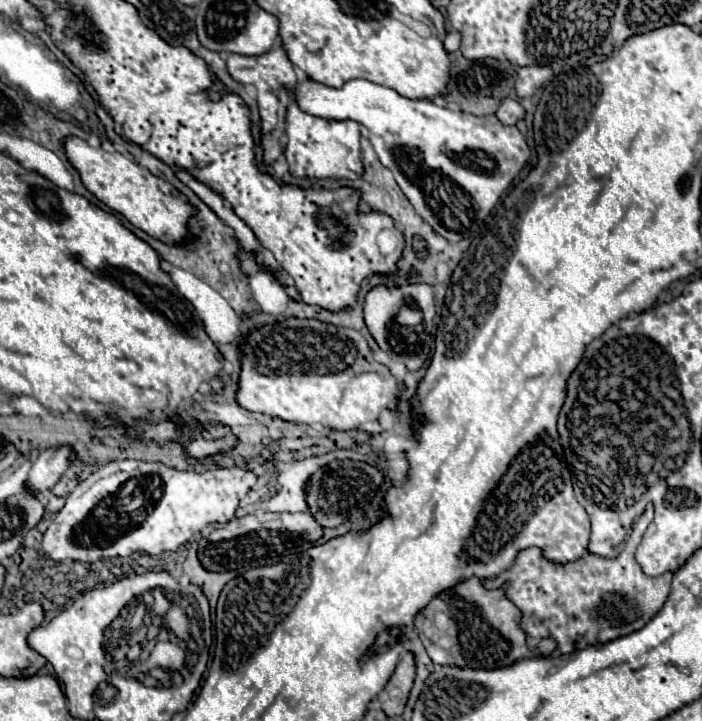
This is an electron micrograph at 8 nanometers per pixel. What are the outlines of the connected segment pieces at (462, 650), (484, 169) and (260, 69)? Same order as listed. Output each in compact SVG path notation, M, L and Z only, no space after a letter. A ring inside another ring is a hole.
M477 578L459 582L455 590L431 598L427 610L415 618L415 628L425 640L425 648L435 664L495 670L499 666L511 666L519 658L533 658L535 652L553 652L555 642L543 640L537 650L529 650L525 632L519 628L519 608L505 598L501 590L487 590Z
M307 80L297 84L295 96L301 110L313 116L327 120L349 118L363 124L381 164L393 172L415 212L449 242L475 236L479 224L531 158L531 150L517 126L505 126L497 116L473 116L437 106L431 100L409 100L393 88L369 80L351 80L339 90ZM445 178L471 196L473 212L453 212L451 196L445 192Z
M283 46L271 48L267 54L259 58L243 58L241 54L229 54L227 58L227 68L231 76L241 82L241 84L253 84L257 88L257 102L259 102L259 114L263 122L263 150L265 150L265 162L275 162L277 156L281 154L279 140L285 132L285 112L287 104L291 100L291 94L287 94L287 86L295 86L297 76L293 70L293 64L283 50Z

